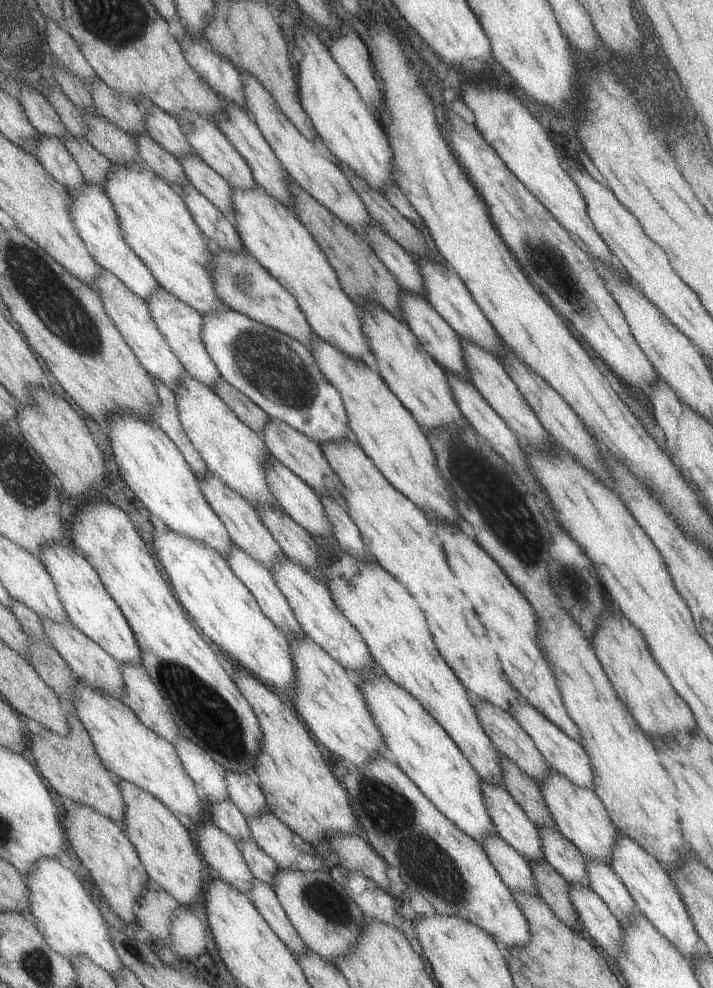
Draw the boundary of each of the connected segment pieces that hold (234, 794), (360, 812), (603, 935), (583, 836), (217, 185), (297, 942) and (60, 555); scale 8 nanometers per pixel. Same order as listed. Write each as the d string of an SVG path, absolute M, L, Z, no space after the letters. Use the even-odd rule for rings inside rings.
M226 774L226 788L230 799L246 818L266 811L266 797L253 774Z
M374 755L363 767L348 769L341 782L347 790L358 828L364 830L366 826L368 844L381 855L388 866L399 868L399 872L407 877L406 886L409 890L419 890L433 905L436 913L461 916L483 928L504 948L527 945L530 936L528 921L511 890L492 866L483 846L449 821L391 758L387 755Z
M568 884L572 906L580 919L582 928L598 942L610 956L617 957L623 936L621 924L610 912L606 903L588 885Z
M550 769L537 783L555 822L554 827L579 848L584 858L602 861L611 866L611 850L615 849L615 840L620 832L593 789L574 784L554 769Z
M182 155L179 161L187 181L218 210L232 217L232 187L228 181L211 169L198 155Z
M252 879L249 888L250 900L264 917L276 936L297 956L306 947L292 923L288 920L273 886L259 879Z
M52 543L44 546L38 557L55 584L68 620L81 630L82 634L100 645L100 648L103 648L119 664L142 665L140 649L126 617L104 588L94 567L88 564L84 556L73 545Z

